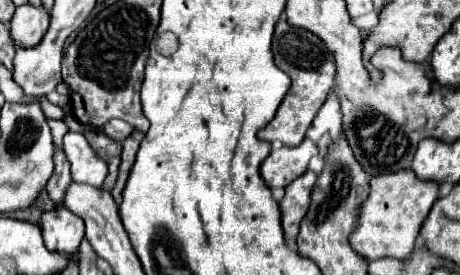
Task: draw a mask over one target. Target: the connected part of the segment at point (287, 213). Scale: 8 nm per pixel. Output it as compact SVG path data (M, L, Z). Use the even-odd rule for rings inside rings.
M307 171L301 177L297 177L289 187L285 187L285 197L279 201L281 207L281 227L285 241L291 249L295 249L295 237L299 233L299 223L305 217L309 209L309 197L311 189L317 181L317 175Z

